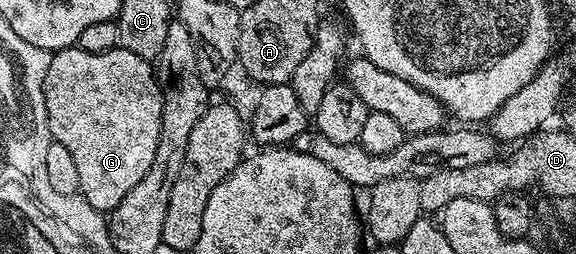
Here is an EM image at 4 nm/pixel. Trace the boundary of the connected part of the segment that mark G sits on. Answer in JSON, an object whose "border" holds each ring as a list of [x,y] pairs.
{"border":[[[77,48],[57,51],[53,55],[51,64],[48,67],[48,74],[44,78],[43,84],[44,104],[47,106],[48,128],[53,141],[64,144],[64,148],[68,148],[72,160],[76,164],[76,172],[80,176],[80,184],[78,189],[83,198],[92,204],[94,210],[109,212],[116,208],[116,204],[120,204],[120,200],[124,200],[124,196],[128,196],[128,192],[132,192],[132,188],[136,188],[136,184],[140,184],[140,180],[144,180],[144,172],[148,172],[148,168],[152,168],[152,160],[156,157],[156,144],[160,144],[160,120],[162,119],[162,93],[158,87],[158,76],[155,67],[151,65],[147,59],[136,56],[132,52],[123,50],[109,50],[108,52],[84,52]]]}

